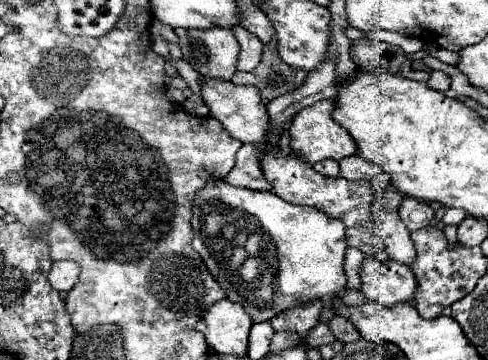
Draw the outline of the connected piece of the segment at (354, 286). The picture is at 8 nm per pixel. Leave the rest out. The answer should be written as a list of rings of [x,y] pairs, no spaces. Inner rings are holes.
[[[346,248],[346,260],[344,260],[344,268],[346,268],[346,280],[348,280],[348,290],[358,290],[360,286],[360,278],[358,278],[358,268],[360,262],[364,260],[364,254],[360,250],[354,248]]]

